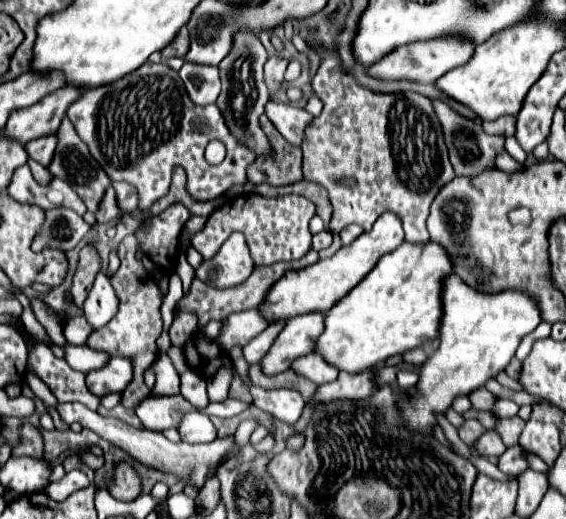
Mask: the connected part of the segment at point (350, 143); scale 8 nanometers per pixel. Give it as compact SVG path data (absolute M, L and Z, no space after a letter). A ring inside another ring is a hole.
M334 54L324 56L322 64L312 78L314 94L324 102L322 114L314 118L312 126L306 130L306 138L302 142L302 172L304 180L322 184L332 202L332 220L328 224L330 232L340 234L346 226L358 224L366 232L372 228L376 218L384 212L392 212L402 220L406 242L410 244L426 244L430 242L428 230L426 230L426 218L432 200L440 192L440 188L454 178L454 170L424 170L424 156L430 156L432 166L446 168L440 162L440 136L442 128L436 118L436 112L432 108L432 102L420 94L406 92L406 94L372 94L370 90L356 84L356 80L348 74L340 72L340 62ZM348 176L356 178L356 186L340 186L336 184L338 178Z

